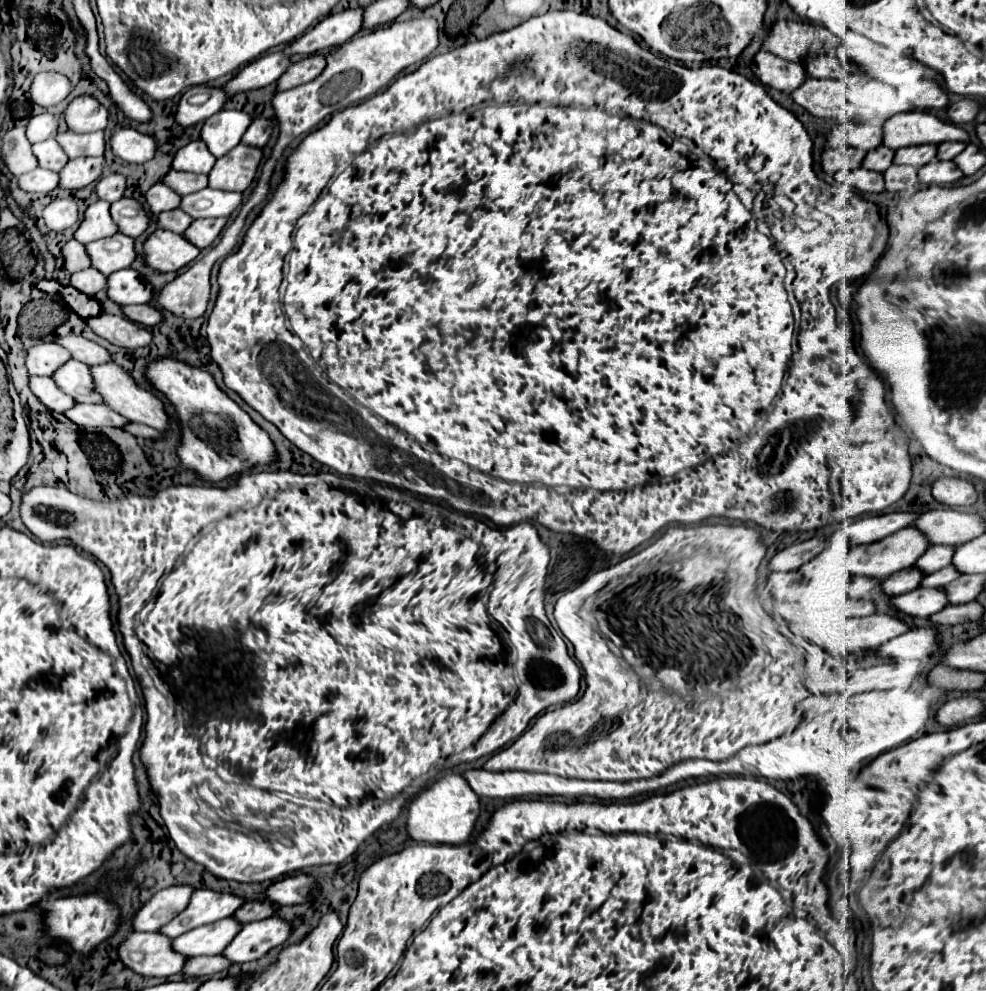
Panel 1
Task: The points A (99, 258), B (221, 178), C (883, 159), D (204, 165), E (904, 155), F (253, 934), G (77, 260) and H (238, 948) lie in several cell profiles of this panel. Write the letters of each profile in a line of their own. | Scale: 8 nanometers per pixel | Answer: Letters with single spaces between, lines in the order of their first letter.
A
B
C
D
E
F H
G

